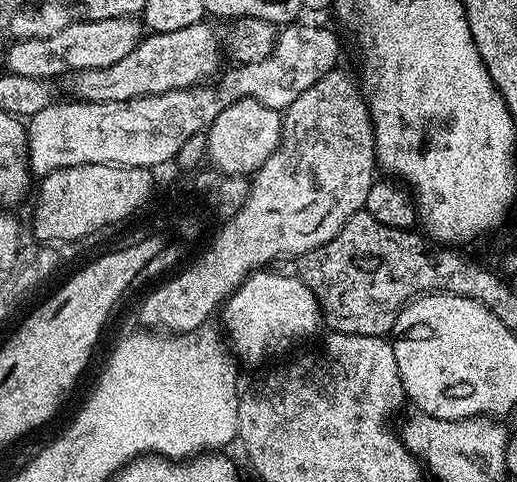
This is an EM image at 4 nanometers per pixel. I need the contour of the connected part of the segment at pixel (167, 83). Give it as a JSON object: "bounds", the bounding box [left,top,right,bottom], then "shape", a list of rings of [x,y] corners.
{"bounds":[67,20,221,102],"shape":[[[201,20],[178,32],[149,33],[141,37],[134,52],[122,56],[118,64],[110,64],[110,68],[73,70],[67,79],[72,89],[71,97],[82,102],[129,102],[135,98],[154,98],[157,94],[203,87],[207,78],[221,73],[220,38],[211,24],[211,21]]]}

